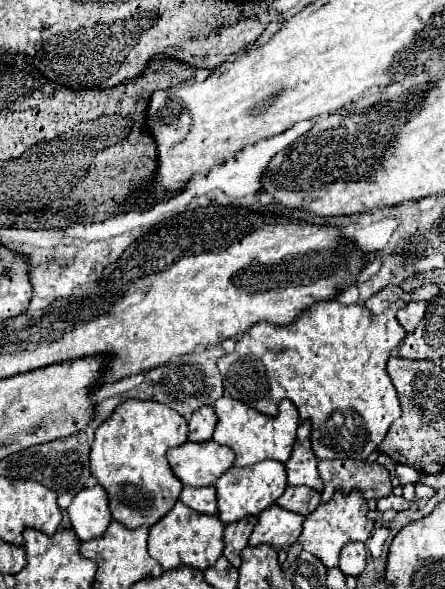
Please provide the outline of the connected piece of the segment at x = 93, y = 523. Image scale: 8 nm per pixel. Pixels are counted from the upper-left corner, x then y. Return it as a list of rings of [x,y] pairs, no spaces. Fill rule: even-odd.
[[[101,485],[85,487],[83,491],[79,491],[67,513],[81,541],[97,539],[107,531],[109,523],[113,521],[107,491]]]

